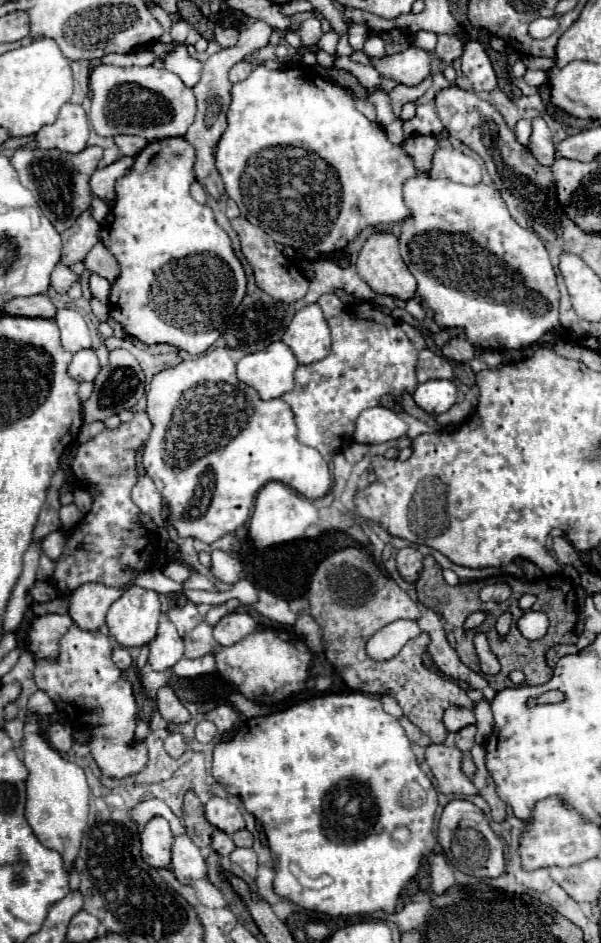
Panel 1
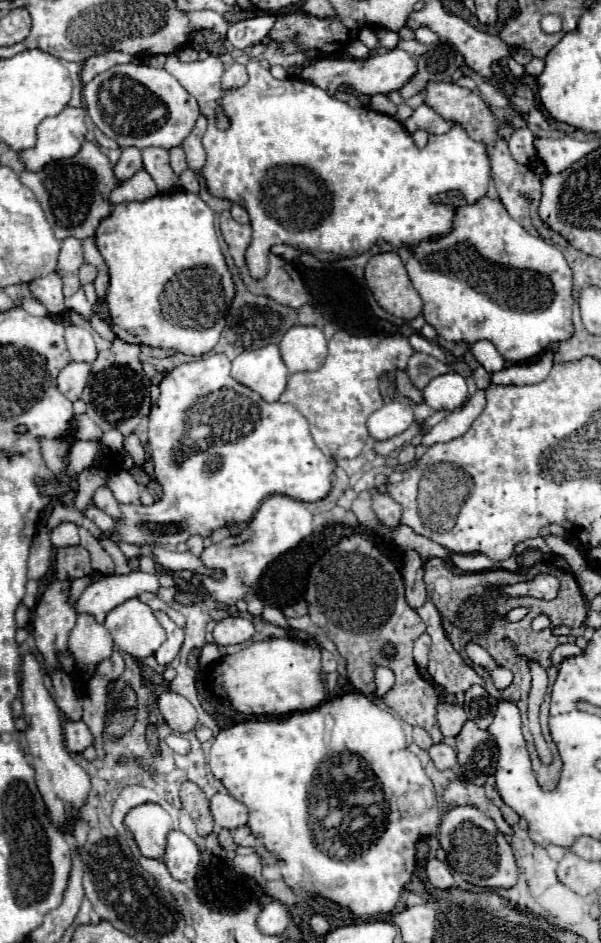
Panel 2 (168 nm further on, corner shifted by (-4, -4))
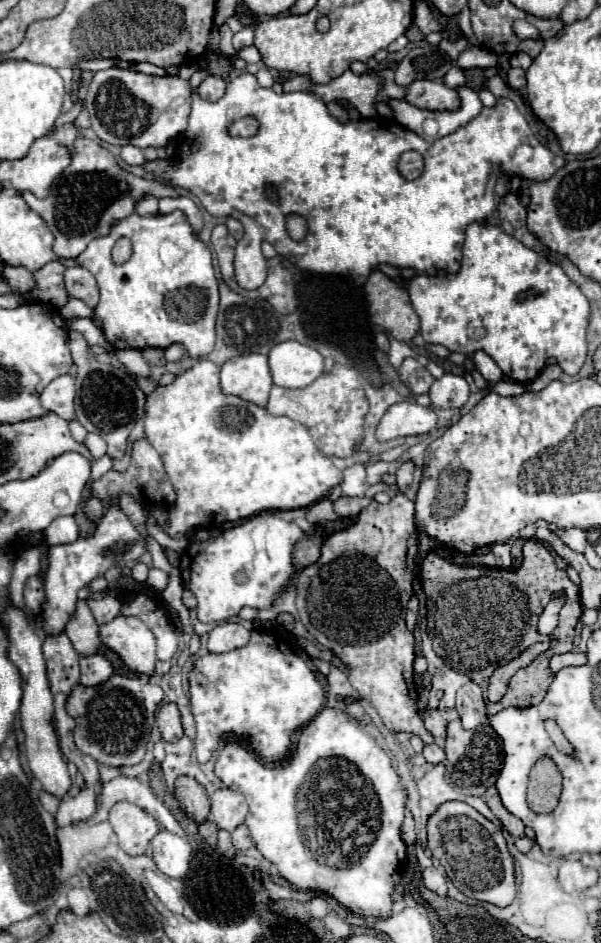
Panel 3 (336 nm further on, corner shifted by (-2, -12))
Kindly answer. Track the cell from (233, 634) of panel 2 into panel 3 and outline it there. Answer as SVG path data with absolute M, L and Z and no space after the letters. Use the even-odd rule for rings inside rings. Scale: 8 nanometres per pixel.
M224 622L218 624L208 638L208 650L214 654L222 654L222 652L232 652L238 650L242 646L246 646L250 642L250 630L244 628L242 624L236 622Z

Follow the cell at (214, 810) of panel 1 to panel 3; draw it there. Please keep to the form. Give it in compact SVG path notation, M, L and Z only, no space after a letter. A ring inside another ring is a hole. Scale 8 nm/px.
M220 788L210 796L210 800L212 800L212 812L208 820L214 822L220 830L234 832L240 824L244 824L248 806L242 794L230 788Z

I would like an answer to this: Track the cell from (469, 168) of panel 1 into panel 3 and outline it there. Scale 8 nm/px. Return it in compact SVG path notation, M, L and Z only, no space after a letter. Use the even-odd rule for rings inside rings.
M196 70L190 78L192 112L186 134L176 138L176 156L172 160L146 162L144 166L190 190L212 216L234 216L244 224L244 238L236 246L234 260L236 282L244 290L256 290L266 280L266 260L260 252L264 240L268 240L280 256L286 256L306 272L356 276L360 284L376 264L412 268L424 274L434 274L438 270L456 272L462 258L460 250L466 226L474 220L486 220L496 208L495 187L488 187L492 166L496 170L500 164L510 176L522 174L530 180L548 180L566 164L564 156L558 156L558 164L554 164L556 154L536 140L524 116L508 98L498 100L494 108L482 108L466 126L428 144L412 130L404 130L398 122L394 124L382 118L340 122L314 92L276 94L270 88L262 88L256 76L248 72L230 80L226 94L218 102L206 102L196 92L204 78L208 78L206 70ZM244 116L254 116L258 120L258 134L250 138L232 138L226 132L228 124ZM406 150L416 150L424 156L424 170L416 180L406 180L398 172L398 160ZM270 186L276 188L278 200L268 198L266 190ZM290 214L300 214L308 222L308 234L300 242L292 240L286 232L286 218Z

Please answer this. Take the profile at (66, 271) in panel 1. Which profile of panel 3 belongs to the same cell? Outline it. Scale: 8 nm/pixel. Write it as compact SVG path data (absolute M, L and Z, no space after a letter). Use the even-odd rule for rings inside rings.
M4 266L4 274L8 278L8 284L20 292L22 296L28 296L34 288L36 288L36 280L32 276L32 272L28 272L26 268L12 268L12 266Z

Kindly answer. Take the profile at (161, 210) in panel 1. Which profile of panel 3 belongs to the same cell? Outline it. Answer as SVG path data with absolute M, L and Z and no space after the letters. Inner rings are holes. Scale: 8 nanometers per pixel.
M176 210L158 216L130 214L122 220L116 220L110 228L110 234L92 240L76 260L80 266L84 266L94 274L100 286L100 302L94 310L94 316L102 322L102 332L110 346L120 350L144 350L144 348L164 350L172 344L182 344L186 356L190 358L204 358L214 350L214 340L216 340L214 324L216 324L220 296L218 296L218 280L212 266L212 252L194 232L184 212ZM122 236L130 238L132 256L124 264L114 264L110 252L116 240Z

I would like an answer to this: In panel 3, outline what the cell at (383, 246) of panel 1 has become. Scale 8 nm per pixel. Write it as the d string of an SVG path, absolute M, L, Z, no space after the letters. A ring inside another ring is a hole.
M374 270L368 276L364 288L372 322L382 326L396 340L412 340L420 328L420 320L408 292L380 270Z

